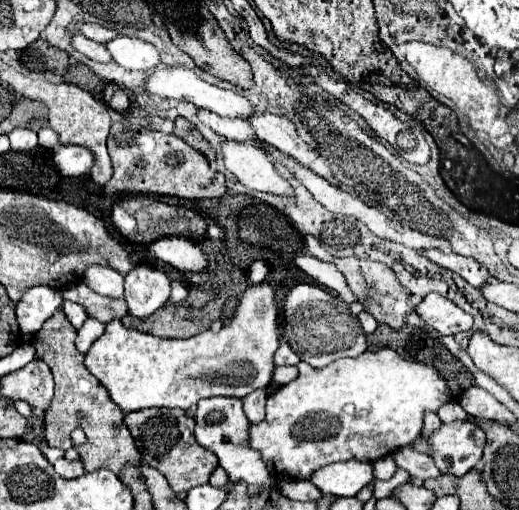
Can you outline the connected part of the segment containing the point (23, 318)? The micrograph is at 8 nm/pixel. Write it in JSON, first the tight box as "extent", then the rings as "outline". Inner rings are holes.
{"extent":[16,285,62,335],"outline":[[[34,285],[28,289],[16,307],[20,331],[24,335],[34,335],[40,331],[40,327],[54,315],[56,309],[62,307],[62,295],[58,289],[46,287],[46,285]]]}

